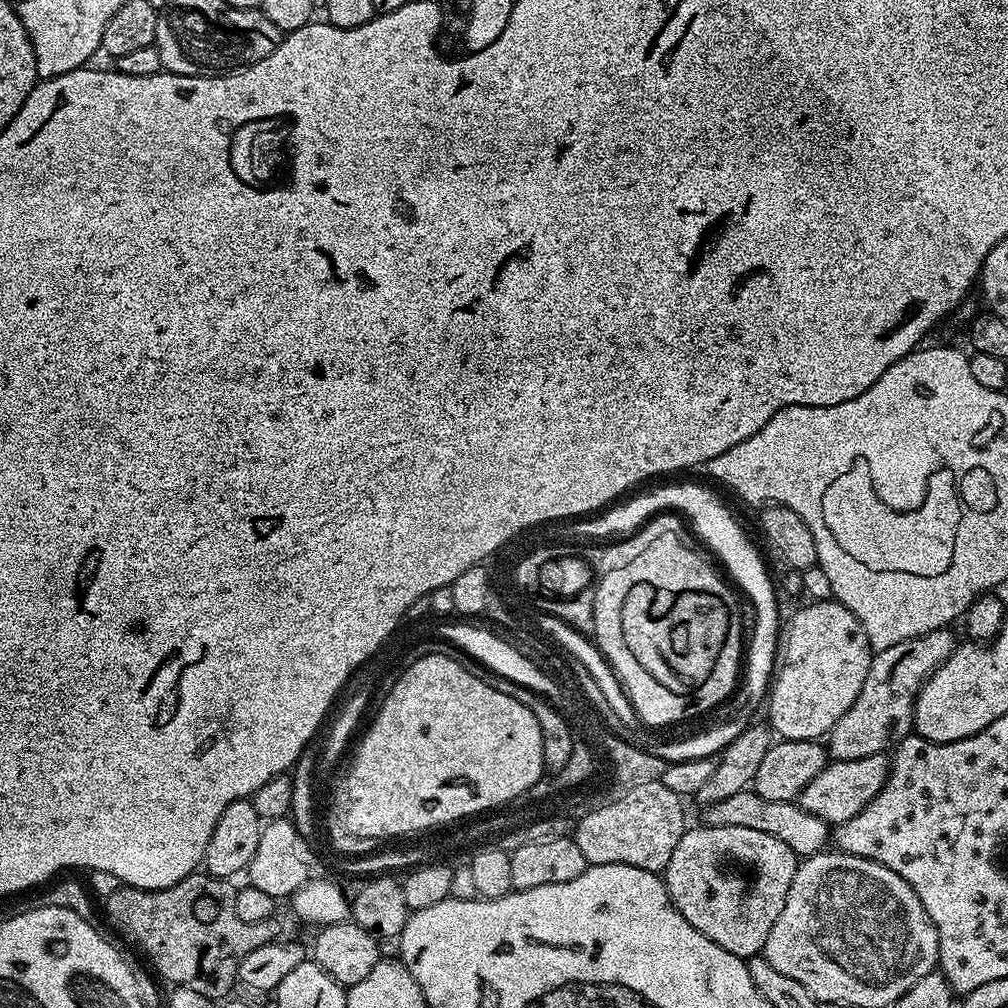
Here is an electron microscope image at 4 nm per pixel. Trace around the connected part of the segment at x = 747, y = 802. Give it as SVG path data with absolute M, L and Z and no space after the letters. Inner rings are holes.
M750 788L739 791L728 799L707 805L703 810L705 825L746 826L750 830L762 830L762 834L774 834L774 838L786 842L786 846L790 846L790 850L794 850L800 858L823 852L830 844L830 826L822 818L810 814L801 808L799 803L791 800L770 802Z

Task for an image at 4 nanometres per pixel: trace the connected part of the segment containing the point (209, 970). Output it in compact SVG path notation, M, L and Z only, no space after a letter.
M193 874L169 888L121 886L103 901L102 906L109 922L130 943L137 944L144 951L145 958L156 967L155 975L160 980L169 980L169 985L189 988L210 1001L219 1002L229 995L227 992L232 987L237 987L242 958L246 958L246 954L251 954L253 950L258 950L258 946L266 946L281 935L276 918L258 922L244 922L238 918L235 910L237 889L228 884L231 883L219 876Z

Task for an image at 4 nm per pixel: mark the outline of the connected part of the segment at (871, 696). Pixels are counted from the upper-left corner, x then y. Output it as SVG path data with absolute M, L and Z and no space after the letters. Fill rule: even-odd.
M951 627L939 628L925 636L906 638L906 642L898 642L898 646L890 646L873 655L866 682L854 706L850 706L850 710L846 710L846 714L842 714L842 718L838 718L838 722L834 722L834 726L828 731L826 751L832 760L857 760L879 756L885 751L888 740L899 742L913 731L912 715L916 709L916 695L920 693L921 686L932 675L932 671L944 664L949 654L956 649L958 640L957 637L952 637L952 631Z

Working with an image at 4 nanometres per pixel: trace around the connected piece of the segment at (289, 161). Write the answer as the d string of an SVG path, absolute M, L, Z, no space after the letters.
M272 112L272 116L259 116L254 120L243 120L231 132L228 139L228 165L233 174L238 174L240 184L244 188L252 188L252 192L276 192L276 188L292 188L287 178L280 176L256 176L256 172L280 172L287 174L298 165L294 162L296 151L292 145L292 131L296 129L296 116L289 112Z

